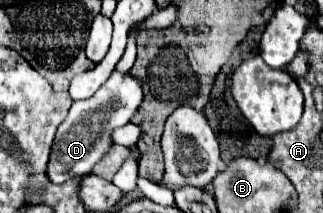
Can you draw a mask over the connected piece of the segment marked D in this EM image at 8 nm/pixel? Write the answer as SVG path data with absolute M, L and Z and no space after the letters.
M118 69L112 71L108 81L92 97L84 101L74 101L68 111L68 117L62 121L62 125L56 131L50 165L48 165L50 181L64 183L68 179L92 173L94 165L114 145L112 131L116 127L124 127L126 123L130 123L142 101L144 101L144 85L140 77L132 75L132 71L120 73Z

